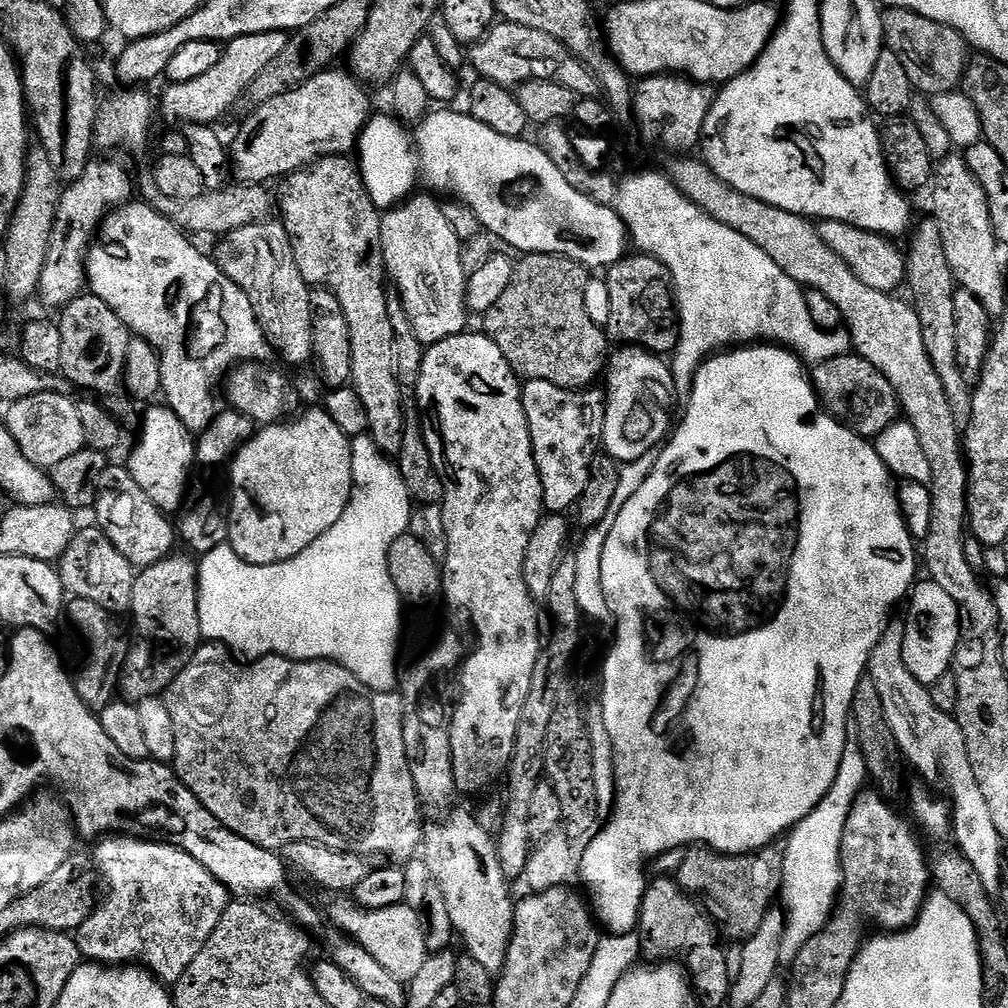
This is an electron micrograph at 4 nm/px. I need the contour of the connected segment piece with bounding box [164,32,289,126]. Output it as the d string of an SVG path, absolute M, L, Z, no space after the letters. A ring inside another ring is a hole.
M267 32L266 34L246 34L242 38L234 38L223 45L218 63L206 74L193 78L191 82L169 83L164 92L164 116L168 120L180 120L185 124L215 125L242 97L248 88L286 50L289 33Z

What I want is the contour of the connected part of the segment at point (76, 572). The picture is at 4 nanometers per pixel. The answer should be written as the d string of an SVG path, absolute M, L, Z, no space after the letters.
M81 527L77 531L66 554L58 561L64 591L69 597L77 600L98 602L98 606L113 614L127 613L132 606L137 569L133 568L130 562L126 562L122 554L118 554L114 542L110 542L110 538L100 527L91 527Z

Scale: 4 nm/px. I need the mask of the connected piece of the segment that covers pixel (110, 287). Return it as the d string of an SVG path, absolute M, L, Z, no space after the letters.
M147 202L136 203L121 204L100 225L100 231L96 239L93 240L92 247L88 250L86 277L88 276L88 284L92 287L89 289L91 295L102 298L102 302L106 302L106 306L110 306L110 310L114 310L114 314L118 314L118 318L122 318L122 322L127 326L129 333L133 337L150 342L150 346L154 346L154 350L160 355L160 365L162 366L162 382L160 386L163 403L180 419L182 426L186 426L188 433L199 434L206 430L206 426L210 426L210 422L216 416L218 411L216 387L219 384L221 387L225 383L226 374L231 372L238 364L267 361L269 359L267 356L271 357L273 355L272 346L268 343L268 337L265 336L264 329L260 327L260 319L256 316L256 311L250 302L250 298L238 285L230 282L230 278L226 278L226 274L218 267L215 259L209 253L207 256L206 253L199 252L188 241L191 239L181 229L177 228L168 217L163 216L161 212L157 212L151 204Z

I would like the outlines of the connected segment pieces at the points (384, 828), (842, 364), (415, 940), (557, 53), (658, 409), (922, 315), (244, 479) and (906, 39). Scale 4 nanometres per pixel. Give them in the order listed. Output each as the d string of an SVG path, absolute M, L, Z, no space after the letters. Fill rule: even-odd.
M204 642L196 650L192 661L176 676L176 681L163 693L162 699L170 710L170 719L174 722L176 735L176 759L174 771L180 780L198 798L200 805L222 826L238 834L260 848L282 850L290 842L314 842L358 854L369 858L389 856L389 861L404 862L417 855L424 839L425 825L420 824L422 805L416 794L414 778L408 765L408 751L404 741L404 721L406 713L403 699L395 691L375 692L367 688L350 670L333 660L292 660L289 656L261 656L244 663L239 659L224 660L230 656L229 649L215 643Z
M849 354L817 364L811 369L810 379L828 415L856 435L875 438L897 423L900 404L896 401L894 386L890 386L884 375L860 356Z
M355 902L336 904L332 908L332 916L341 933L347 934L355 940L361 948L375 958L394 978L405 982L412 980L418 974L422 962L430 955L428 940L424 937L424 924L420 916L405 902L386 906L385 908L361 908Z
M507 22L493 24L477 44L471 45L470 68L471 64L477 77L509 90L531 80L541 80L566 86L566 90L570 90L578 98L596 98L601 95L600 84L589 65L583 64L566 45L558 42L558 38L530 26Z
M620 346L615 349L606 360L606 377L608 376L608 396L606 392L606 403L604 405L604 434L602 437L602 448L607 455L611 456L613 460L619 462L621 465L629 464L634 462L638 458L642 458L642 454L647 452L655 451L669 435L670 425L673 423L672 420L672 400L674 401L674 385L672 383L672 370L667 363L664 364L659 355L645 351L644 348L639 346Z
M928 218L915 225L911 229L912 241L906 247L907 279L906 288L912 291L910 303L918 314L918 322L922 326L922 342L926 342L926 354L930 354L930 362L942 382L942 390L949 394L960 392L966 387L963 372L958 366L958 330L954 319L954 294L958 287L955 277L952 276L950 264L946 260L946 252L943 250L942 234L936 225L935 219Z
M320 406L310 409L309 412L307 410L301 411L291 422L281 422L261 427L253 435L252 439L247 440L240 448L240 451L232 457L230 461L231 468L232 512L230 508L227 513L228 544L247 564L270 566L278 562L286 562L290 558L302 554L302 550L306 550L306 546L310 546L310 542L322 538L322 534L326 534L326 530L330 530L330 526L334 526L334 522L338 522L338 518L342 518L348 500L352 497L352 441L346 434L342 434L342 430L338 430L338 426L332 421L330 414L326 414L323 407Z
M905 8L887 9L886 16L889 21L896 20L896 24L889 23L886 28L887 51L898 54L917 93L925 92L925 97L931 98L957 91L963 85L964 72L970 59L970 45L964 41L962 34L958 34L958 30L942 26L930 18L922 18L922 14L912 14Z

